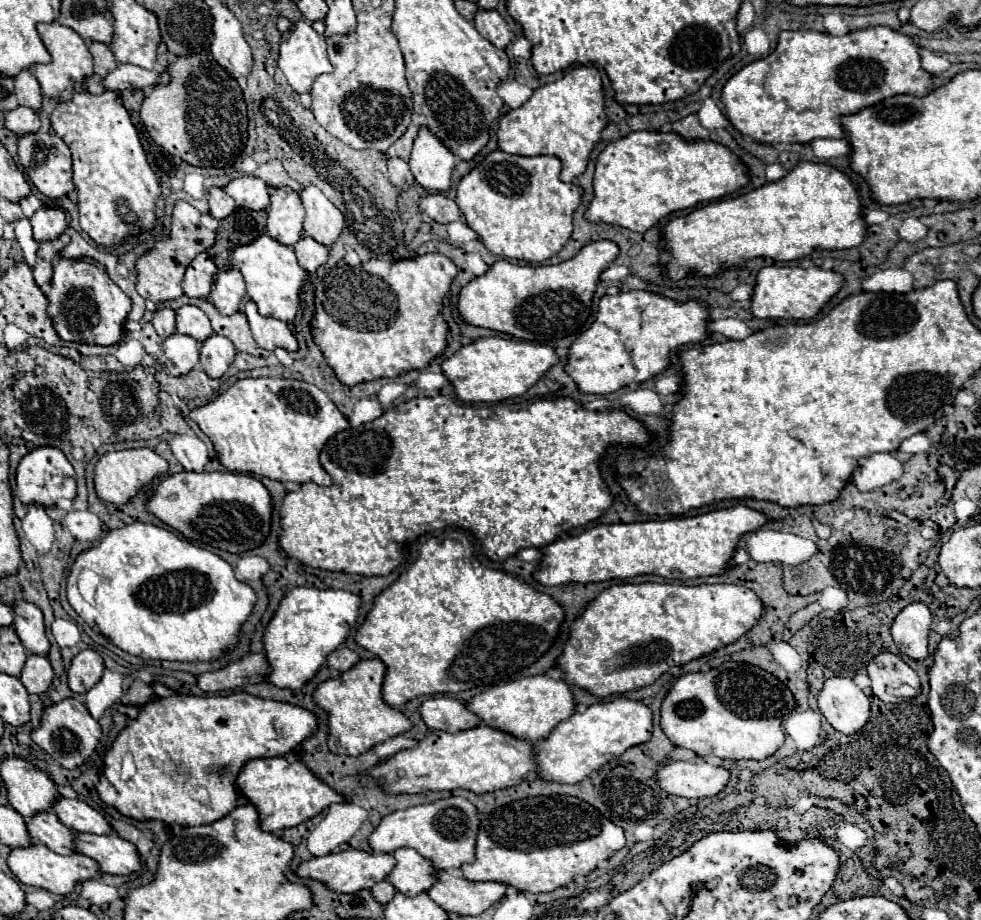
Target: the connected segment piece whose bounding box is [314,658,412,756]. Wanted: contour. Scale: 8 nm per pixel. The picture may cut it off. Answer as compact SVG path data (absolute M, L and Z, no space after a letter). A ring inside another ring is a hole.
M362 660L352 670L344 672L340 678L330 678L316 688L316 704L328 712L328 748L334 754L360 756L370 748L382 744L388 738L394 738L412 728L408 716L400 710L388 706L382 698L382 682L384 682L386 666L382 660Z

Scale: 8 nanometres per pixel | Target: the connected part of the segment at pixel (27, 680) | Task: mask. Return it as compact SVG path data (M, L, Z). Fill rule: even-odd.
M28 656L28 662L24 664L24 670L20 674L20 682L28 690L28 694L44 694L52 686L54 670L46 656Z

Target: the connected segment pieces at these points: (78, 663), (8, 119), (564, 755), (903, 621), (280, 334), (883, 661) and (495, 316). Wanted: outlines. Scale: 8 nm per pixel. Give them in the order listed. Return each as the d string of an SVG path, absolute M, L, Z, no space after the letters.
M82 650L74 656L68 670L68 684L72 692L88 692L104 674L104 660L94 650Z
M20 106L16 110L6 112L6 116L4 116L4 128L10 130L12 134L16 134L18 138L22 138L26 134L38 132L40 120L38 120L38 114L34 110L28 110L28 108Z
M618 696L608 702L598 702L588 706L584 712L576 712L572 718L560 722L552 734L536 742L540 750L540 774L550 782L576 784L584 780L590 772L618 758L624 750L648 742L652 736L652 710L632 698Z
M908 604L892 624L892 638L900 654L912 660L928 658L928 632L932 614L926 604Z
M246 300L244 304L244 314L250 322L252 336L256 344L264 350L274 350L274 348L284 348L288 352L298 350L298 340L290 332L286 322L280 322L276 318L264 318L258 314L256 304L252 300Z
M882 652L868 664L868 676L872 680L872 692L882 702L902 702L902 696L898 694L900 686L910 686L916 692L920 692L920 680L918 674L896 654Z
M598 240L584 246L572 260L556 266L518 266L508 260L498 260L484 276L468 282L458 300L458 310L464 322L472 326L506 332L528 342L550 344L552 340L578 334L590 312L600 274L616 260L620 248L612 240Z

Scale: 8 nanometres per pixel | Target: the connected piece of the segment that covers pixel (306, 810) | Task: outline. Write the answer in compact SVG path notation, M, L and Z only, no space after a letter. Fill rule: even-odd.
M288 758L250 760L238 776L238 788L244 792L248 802L252 802L258 808L260 828L266 832L282 832L286 828L294 828L314 818L330 804L344 802L344 796L332 790L324 780L314 776L302 760L298 766L298 760L288 760Z

